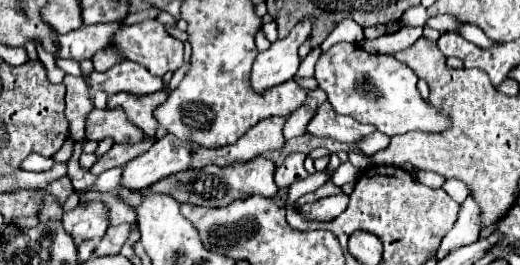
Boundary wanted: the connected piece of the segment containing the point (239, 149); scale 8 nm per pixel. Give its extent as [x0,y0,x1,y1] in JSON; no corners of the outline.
[190,116,286,170]

